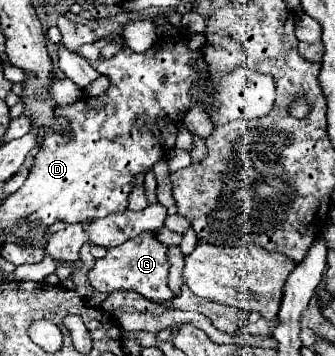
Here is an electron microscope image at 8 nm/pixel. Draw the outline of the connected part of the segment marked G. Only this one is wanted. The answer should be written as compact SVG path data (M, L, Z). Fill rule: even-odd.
M146 232L116 248L110 248L104 258L96 260L94 268L88 274L88 280L98 292L130 290L152 302L166 302L174 298L172 290L168 288L168 268L168 246L158 242L158 238L152 232Z

